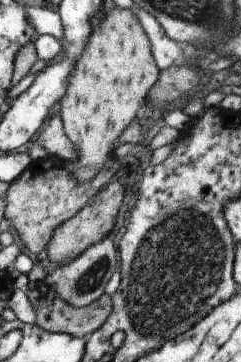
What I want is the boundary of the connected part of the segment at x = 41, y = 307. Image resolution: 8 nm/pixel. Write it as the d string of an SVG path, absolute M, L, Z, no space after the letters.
M43 281L29 284L27 292L29 300L35 307L37 319L36 323L42 329L46 328L50 332L69 333L74 337L86 337L98 328L101 328L109 318L112 311L112 295L103 293L101 298L94 300L87 306L77 308L67 304L53 289L45 285Z

